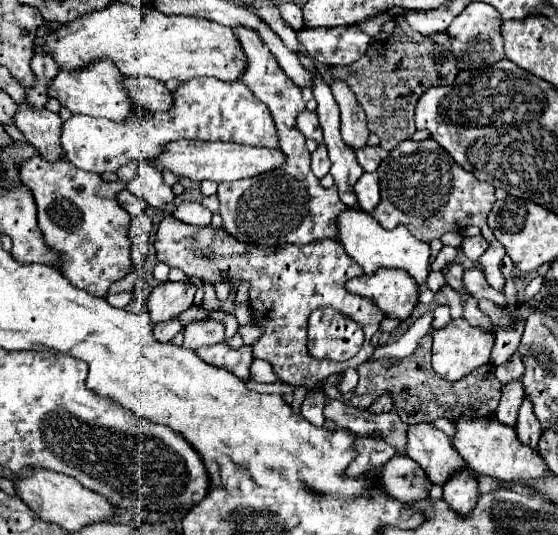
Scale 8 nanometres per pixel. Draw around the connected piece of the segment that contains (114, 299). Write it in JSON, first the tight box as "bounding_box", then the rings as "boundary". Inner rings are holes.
{"bounding_box":[105,290,133,308],"boundary":[[[129,290],[129,292],[119,292],[119,294],[109,294],[105,300],[115,308],[125,308],[131,298],[133,298],[133,292]]]}

